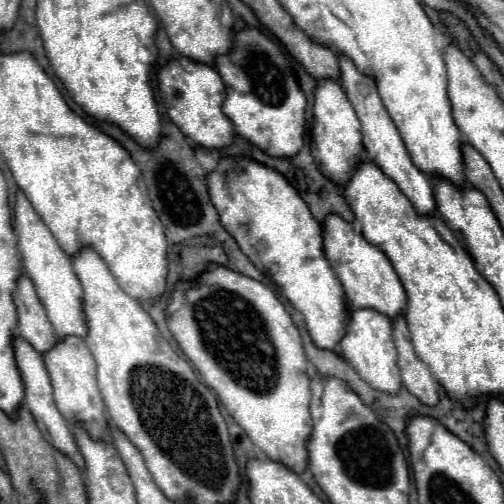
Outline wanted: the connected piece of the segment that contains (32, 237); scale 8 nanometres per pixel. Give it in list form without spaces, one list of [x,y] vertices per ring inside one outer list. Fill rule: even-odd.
[[[18,192],[16,204],[14,204],[14,226],[18,234],[18,248],[22,254],[22,266],[26,276],[34,282],[38,300],[42,302],[48,320],[52,322],[58,340],[64,340],[68,336],[80,336],[84,338],[88,332],[84,308],[82,308],[82,286],[78,276],[74,274],[70,256],[58,246],[54,236],[50,234],[48,226],[40,220],[40,216],[34,212],[28,198]]]

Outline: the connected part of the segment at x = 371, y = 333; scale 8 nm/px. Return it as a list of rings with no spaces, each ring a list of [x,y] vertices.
[[[370,308],[362,310],[350,310],[350,322],[346,328],[346,336],[338,344],[342,356],[350,362],[350,366],[358,372],[358,376],[368,382],[374,390],[384,392],[384,394],[396,394],[402,386],[400,378],[400,368],[396,364],[398,354],[392,338],[392,322],[384,316],[378,314]]]

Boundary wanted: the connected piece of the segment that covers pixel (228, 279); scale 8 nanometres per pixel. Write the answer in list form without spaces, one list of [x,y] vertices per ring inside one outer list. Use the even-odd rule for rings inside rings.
[[[208,266],[208,270],[196,282],[180,282],[176,286],[176,290],[174,290],[174,294],[172,294],[170,302],[168,302],[166,312],[168,312],[168,328],[170,328],[172,336],[178,340],[182,352],[198,368],[198,372],[200,372],[202,380],[206,382],[206,386],[216,390],[222,406],[246,430],[252,444],[258,450],[262,450],[270,460],[284,464],[286,468],[290,468],[296,474],[302,474],[306,470],[306,466],[308,466],[308,450],[306,450],[306,446],[308,446],[308,440],[310,440],[310,434],[312,434],[312,418],[310,418],[310,410],[308,410],[308,404],[310,404],[310,378],[306,374],[306,356],[304,356],[304,346],[302,346],[298,328],[294,326],[290,314],[286,312],[282,302],[274,296],[274,292],[270,288],[266,288],[262,282],[252,280],[248,276],[240,276],[238,272],[232,272],[232,270],[224,268],[224,266]]]

